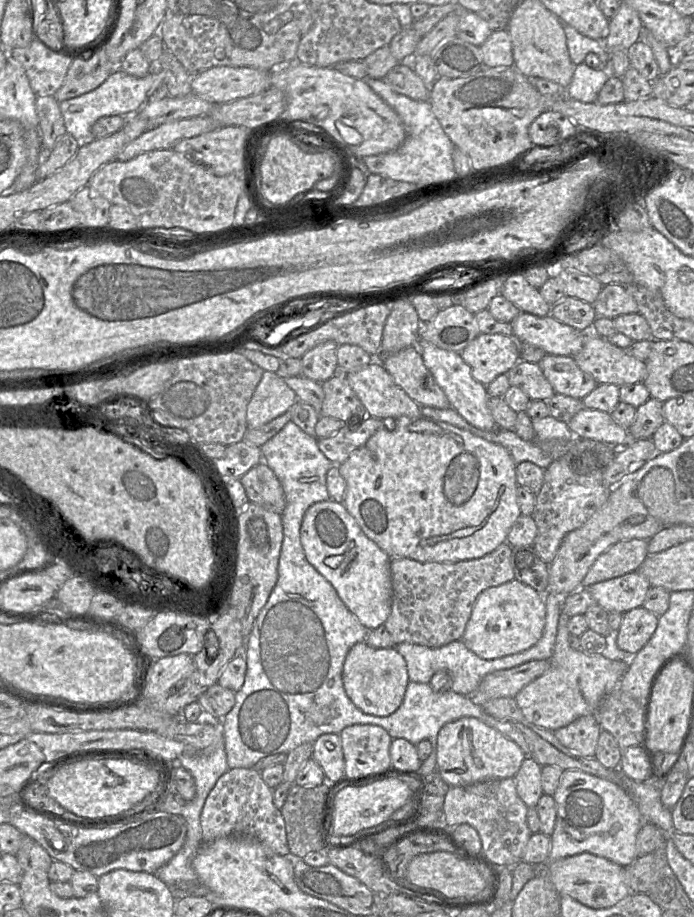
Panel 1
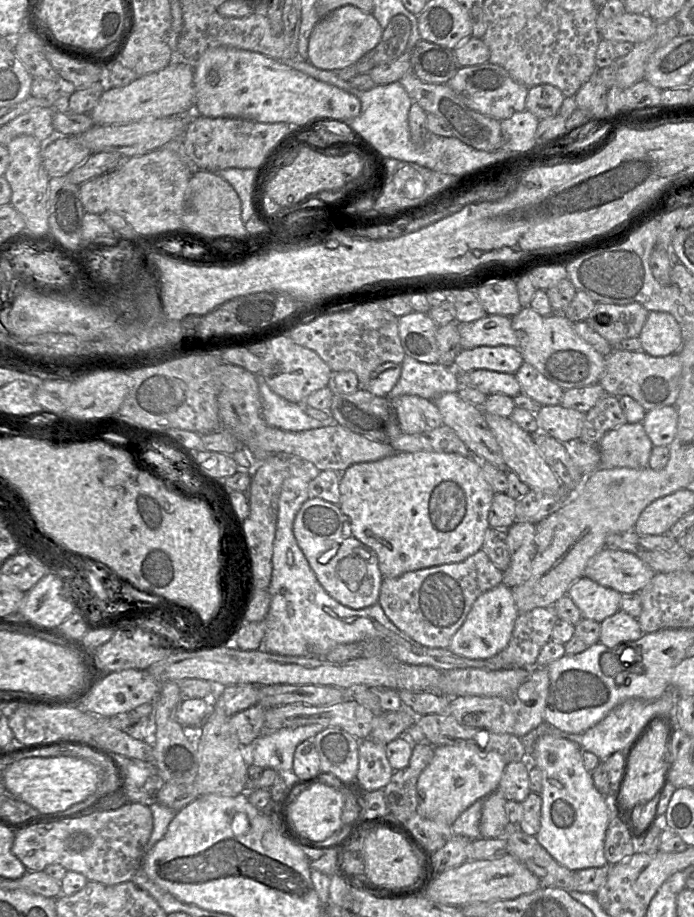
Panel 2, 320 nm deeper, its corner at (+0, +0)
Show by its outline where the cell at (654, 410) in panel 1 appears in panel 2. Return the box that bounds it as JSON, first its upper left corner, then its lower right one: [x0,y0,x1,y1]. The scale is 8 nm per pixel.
[598,423,653,467]

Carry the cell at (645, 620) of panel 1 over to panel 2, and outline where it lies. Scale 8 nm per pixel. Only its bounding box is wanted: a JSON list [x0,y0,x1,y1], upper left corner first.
[599,610,643,648]

